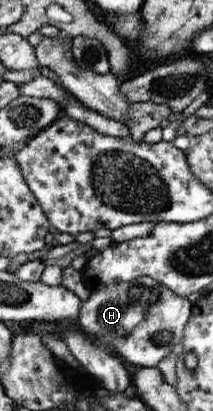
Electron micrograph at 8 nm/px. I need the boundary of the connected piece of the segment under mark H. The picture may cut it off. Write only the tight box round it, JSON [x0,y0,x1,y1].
[79,277,192,368]

